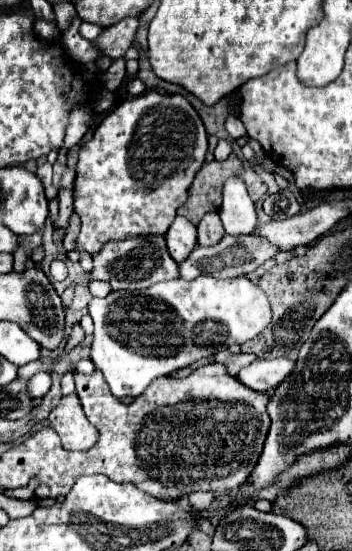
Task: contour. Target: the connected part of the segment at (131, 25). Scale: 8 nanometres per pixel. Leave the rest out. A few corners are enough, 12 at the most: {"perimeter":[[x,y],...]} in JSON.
{"perimeter":[[124,17],[94,43],[104,55],[124,57],[140,17]]}

